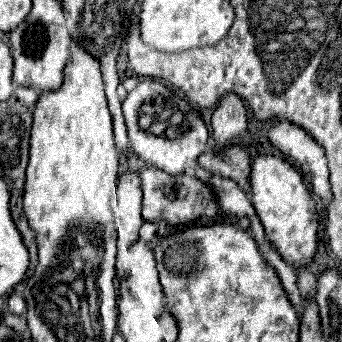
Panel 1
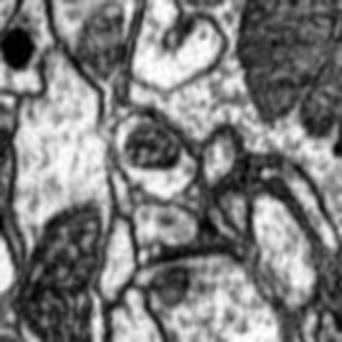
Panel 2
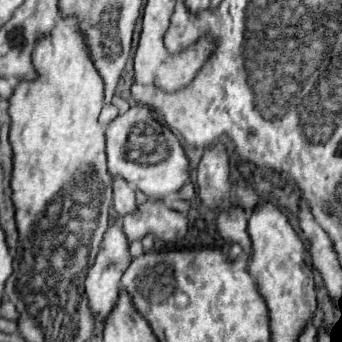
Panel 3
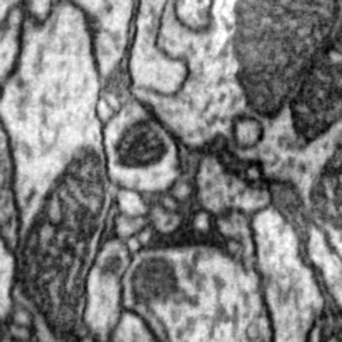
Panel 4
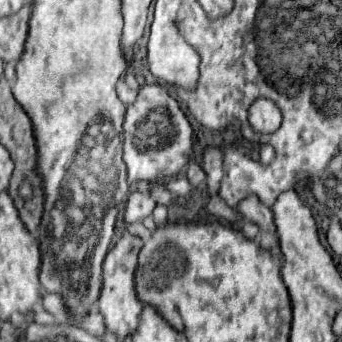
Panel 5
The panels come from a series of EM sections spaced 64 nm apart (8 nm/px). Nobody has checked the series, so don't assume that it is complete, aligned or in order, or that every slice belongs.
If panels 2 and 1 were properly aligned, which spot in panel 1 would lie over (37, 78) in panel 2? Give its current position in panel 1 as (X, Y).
(53, 69)

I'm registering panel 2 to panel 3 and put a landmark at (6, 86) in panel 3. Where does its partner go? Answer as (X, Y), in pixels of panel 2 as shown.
(6, 95)

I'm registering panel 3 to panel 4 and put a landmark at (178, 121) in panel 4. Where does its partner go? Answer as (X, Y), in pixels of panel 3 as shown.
(184, 123)

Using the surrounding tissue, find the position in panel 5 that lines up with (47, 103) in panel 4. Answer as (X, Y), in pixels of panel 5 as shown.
(64, 87)

